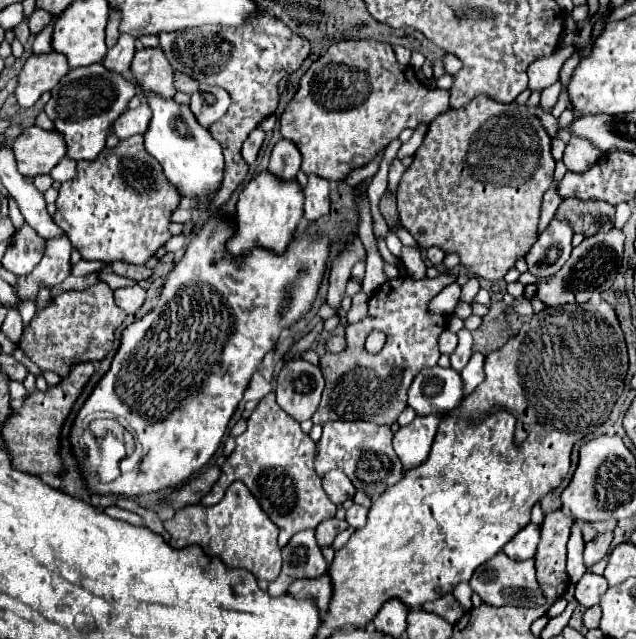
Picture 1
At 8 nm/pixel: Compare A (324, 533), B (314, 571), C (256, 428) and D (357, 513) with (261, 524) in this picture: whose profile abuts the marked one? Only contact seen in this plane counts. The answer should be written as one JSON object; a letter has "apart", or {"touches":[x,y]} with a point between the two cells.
{"A":"apart","B":{"touches":[281,568]},"C":{"touches":[256,500]},"D":"apart"}

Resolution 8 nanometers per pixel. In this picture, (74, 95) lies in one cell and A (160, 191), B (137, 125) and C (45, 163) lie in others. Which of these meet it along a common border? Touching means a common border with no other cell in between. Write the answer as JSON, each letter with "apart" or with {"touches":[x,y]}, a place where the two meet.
{"A":{"touches":[92,159]},"B":{"touches":[115,119]},"C":{"touches":[64,145]}}

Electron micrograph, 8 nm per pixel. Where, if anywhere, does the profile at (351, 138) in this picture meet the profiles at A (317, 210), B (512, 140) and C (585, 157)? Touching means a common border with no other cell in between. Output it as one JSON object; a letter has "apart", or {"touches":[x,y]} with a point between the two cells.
{"A":{"touches":[320,177]},"B":{"touches":[438,115]},"C":"apart"}

